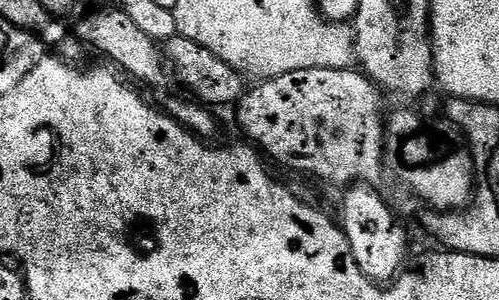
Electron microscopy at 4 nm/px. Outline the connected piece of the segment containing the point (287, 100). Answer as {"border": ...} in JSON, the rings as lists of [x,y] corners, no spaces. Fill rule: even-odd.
{"border":[[[298,69],[261,82],[253,91],[245,90],[234,110],[241,129],[249,135],[247,138],[269,160],[272,158],[292,171],[347,189],[353,185],[376,185],[384,171],[386,175],[386,115],[380,112],[380,98],[380,88],[363,70]]]}

